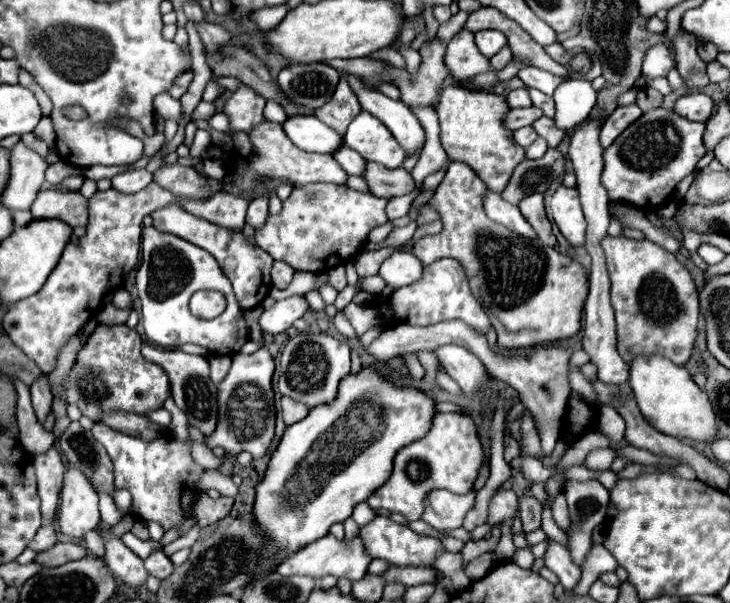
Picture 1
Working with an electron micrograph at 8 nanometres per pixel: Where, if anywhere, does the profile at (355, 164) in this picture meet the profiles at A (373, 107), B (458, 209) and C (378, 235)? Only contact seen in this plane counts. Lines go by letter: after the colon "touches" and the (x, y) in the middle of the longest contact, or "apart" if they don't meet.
A: apart
B: apart
C: apart

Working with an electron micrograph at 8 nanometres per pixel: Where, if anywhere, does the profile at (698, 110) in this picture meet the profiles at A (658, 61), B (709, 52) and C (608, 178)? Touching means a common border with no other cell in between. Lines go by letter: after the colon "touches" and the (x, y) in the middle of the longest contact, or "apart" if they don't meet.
A: apart
B: apart
C: touches (685, 117)

